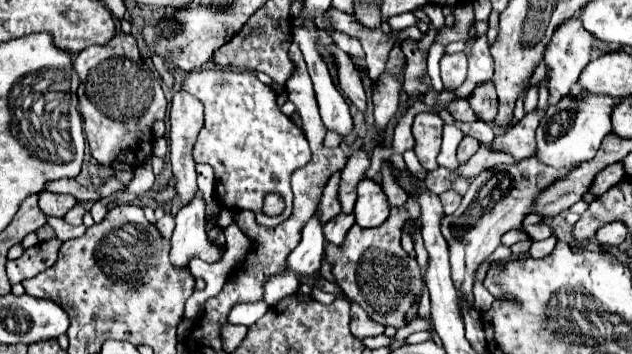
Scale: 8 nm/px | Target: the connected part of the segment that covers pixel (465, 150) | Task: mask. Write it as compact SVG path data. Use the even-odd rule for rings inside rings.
M465 136L465 138L461 140L459 148L457 148L457 158L459 158L461 162L465 162L469 156L473 156L473 154L477 152L479 146L481 146L479 140L475 140L473 136Z

